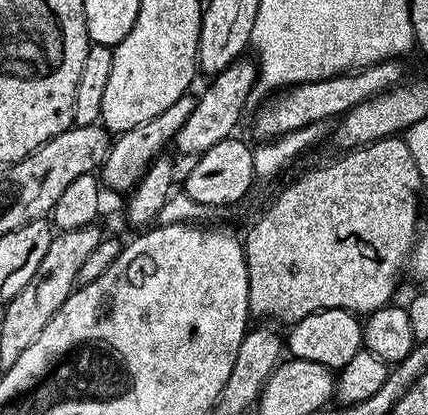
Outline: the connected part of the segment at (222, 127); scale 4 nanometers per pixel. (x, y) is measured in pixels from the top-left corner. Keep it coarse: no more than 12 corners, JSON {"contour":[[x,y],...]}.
{"contour":[[256,63],[214,75],[173,139],[204,154],[236,133]]}

